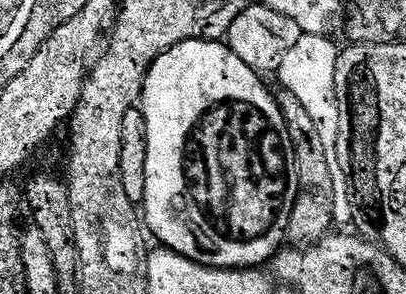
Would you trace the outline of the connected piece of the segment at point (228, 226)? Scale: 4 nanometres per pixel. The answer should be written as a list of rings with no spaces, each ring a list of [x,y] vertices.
[[[194,38],[178,42],[173,48],[161,52],[151,61],[149,72],[143,81],[141,109],[145,116],[147,147],[145,148],[145,192],[141,203],[141,218],[156,243],[162,244],[175,254],[199,262],[202,266],[220,268],[252,268],[258,262],[266,263],[284,245],[287,237],[289,216],[293,210],[299,189],[299,167],[297,165],[297,146],[287,128],[283,107],[279,99],[262,82],[260,71],[249,68],[241,56],[237,56],[222,41]]]

